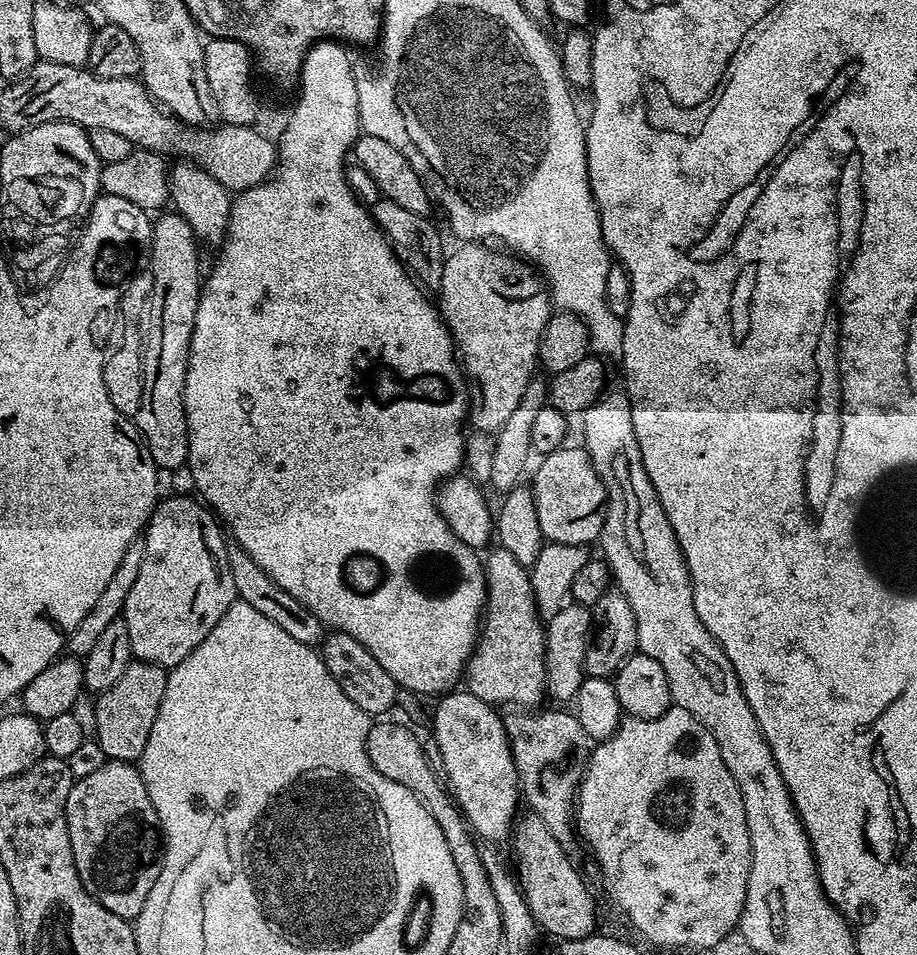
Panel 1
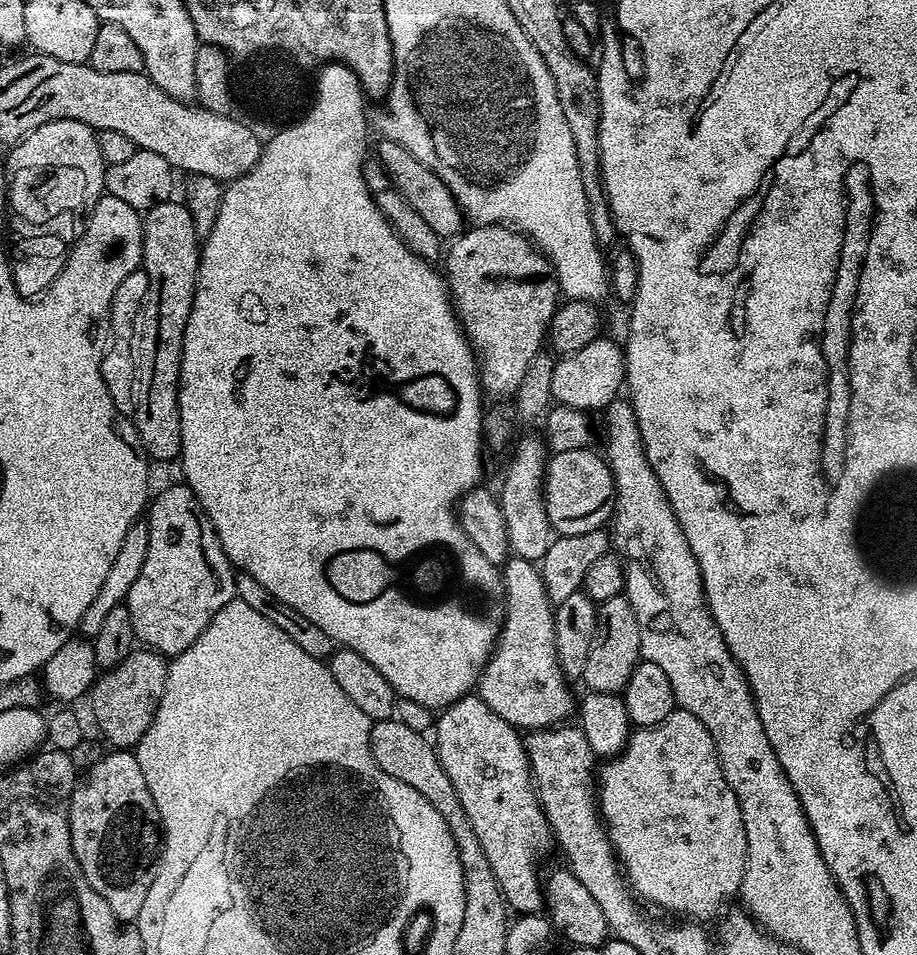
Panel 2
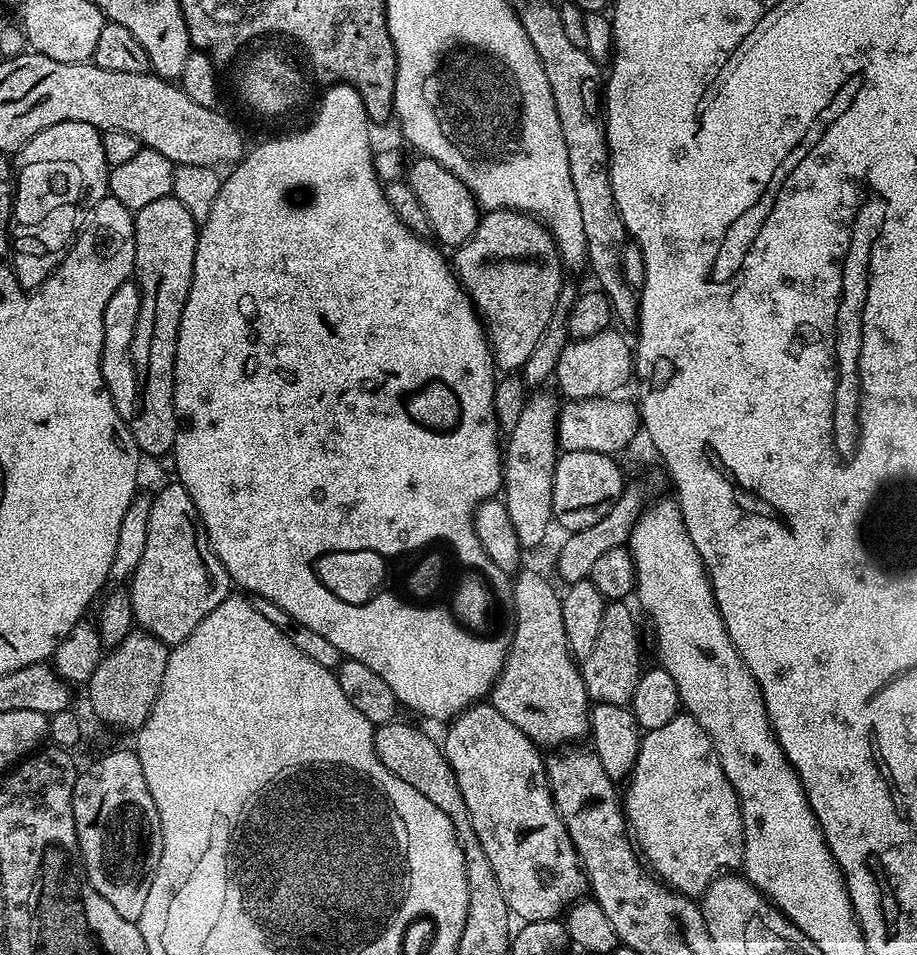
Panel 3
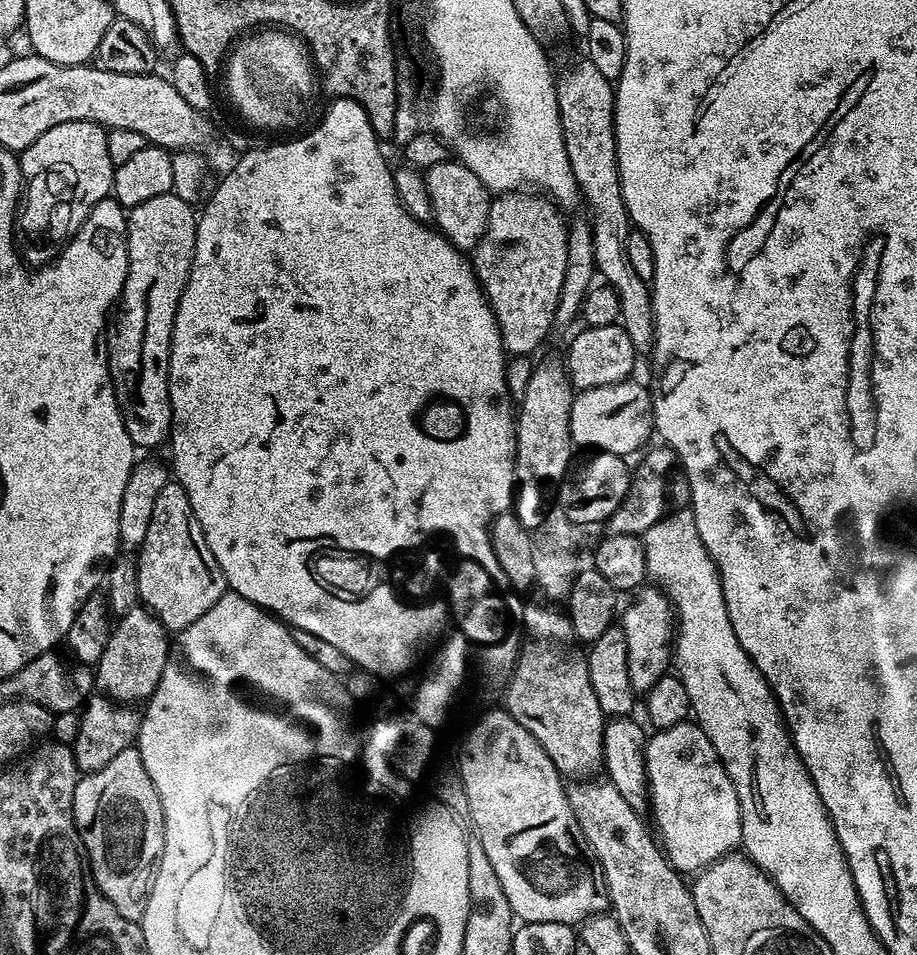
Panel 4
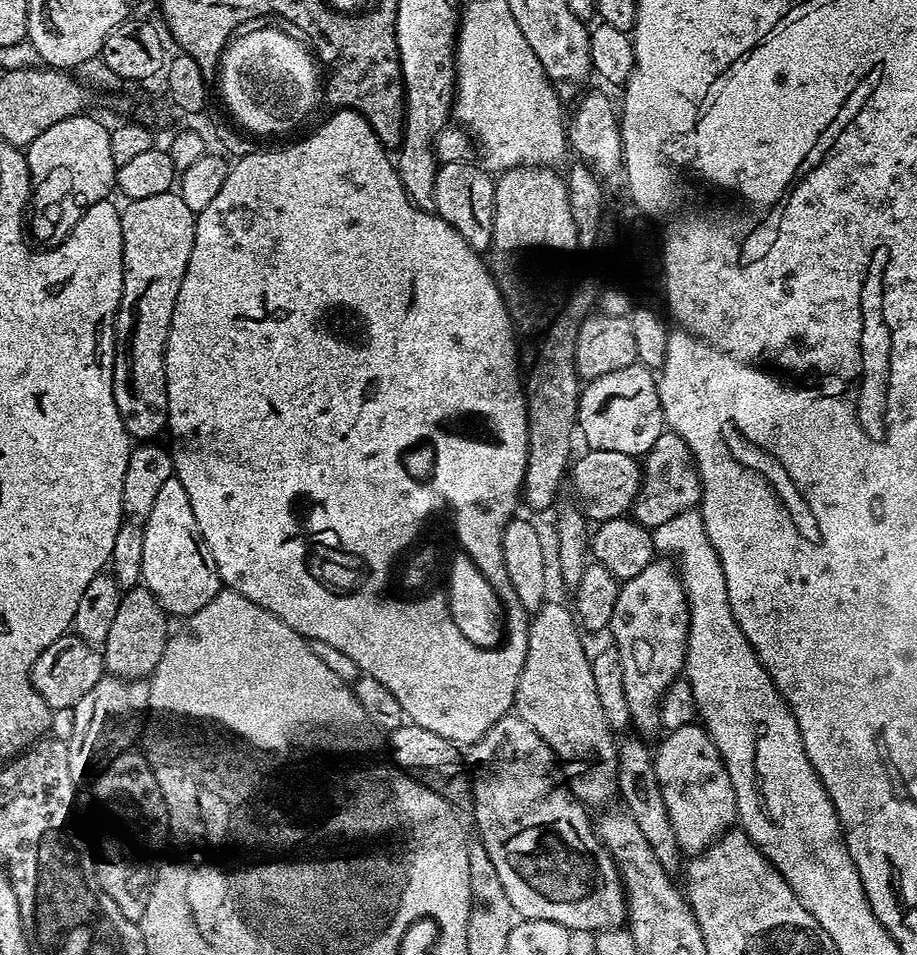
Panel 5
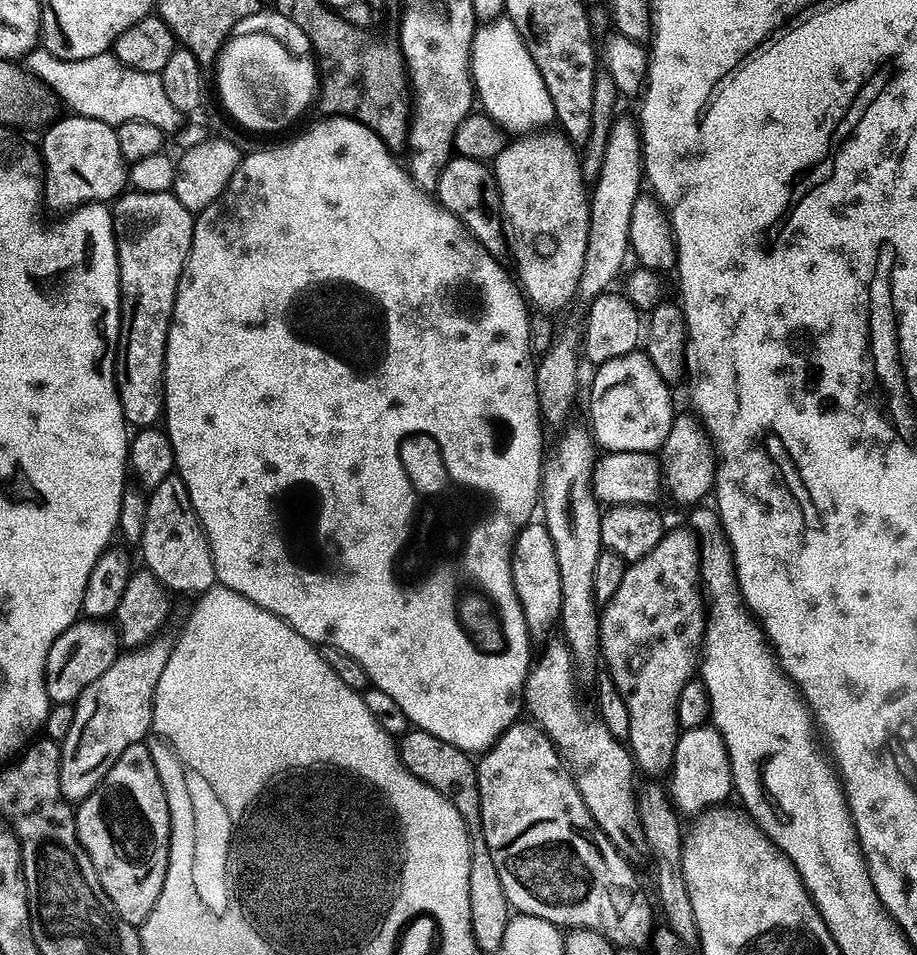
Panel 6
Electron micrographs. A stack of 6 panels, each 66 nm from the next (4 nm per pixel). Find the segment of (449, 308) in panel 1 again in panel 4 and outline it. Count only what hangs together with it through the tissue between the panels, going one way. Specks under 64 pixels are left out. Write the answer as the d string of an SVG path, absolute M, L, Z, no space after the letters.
M528 190L499 193L488 211L486 230L470 252L472 270L496 316L505 353L513 356L535 353L535 348L547 338L548 332L553 331L555 311L566 273L569 229L559 211L561 209L544 194L533 194Z

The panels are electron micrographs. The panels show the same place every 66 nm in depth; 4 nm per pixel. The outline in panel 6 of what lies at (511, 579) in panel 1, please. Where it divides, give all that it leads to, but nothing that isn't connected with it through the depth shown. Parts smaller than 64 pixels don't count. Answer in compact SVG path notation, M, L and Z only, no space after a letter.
M563 639L552 640L544 648L544 653L535 657L528 673L528 681L524 683L524 708L533 721L552 739L556 751L560 753L560 759L564 761L568 771L572 774L572 780L576 784L578 794L582 794L582 802L586 802L586 810L598 822L602 831L614 842L621 842L629 836L630 839L639 841L640 819L636 809L636 792L634 779L632 780L632 768L634 761L631 751L621 741L606 730L606 726L600 721L595 707L584 705L580 692L576 689L577 665L571 649Z

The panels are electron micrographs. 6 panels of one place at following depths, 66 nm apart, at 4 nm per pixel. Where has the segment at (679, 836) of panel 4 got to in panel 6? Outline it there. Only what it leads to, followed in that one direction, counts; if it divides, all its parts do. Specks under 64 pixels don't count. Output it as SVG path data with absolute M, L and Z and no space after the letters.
M711 726L683 729L676 737L676 749L668 778L666 788L670 799L685 817L692 816L695 812L704 814L723 805L727 801L724 799L728 795L731 797L734 789L730 758L718 729Z

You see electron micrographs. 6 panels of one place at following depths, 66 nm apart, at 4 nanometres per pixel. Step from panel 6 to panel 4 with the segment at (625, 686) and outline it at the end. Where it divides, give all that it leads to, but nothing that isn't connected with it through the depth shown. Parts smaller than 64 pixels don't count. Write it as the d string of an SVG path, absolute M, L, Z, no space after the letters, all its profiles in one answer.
M644 586L631 597L632 604L623 605L618 627L626 634L626 666L630 666L630 686L637 694L647 694L650 686L669 671L674 656L674 613L668 597L655 586Z

